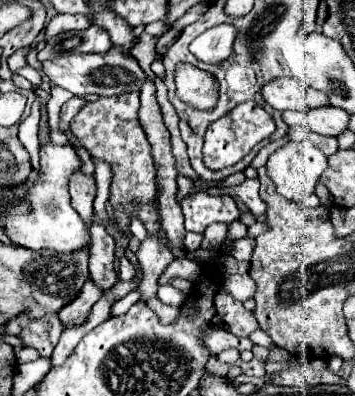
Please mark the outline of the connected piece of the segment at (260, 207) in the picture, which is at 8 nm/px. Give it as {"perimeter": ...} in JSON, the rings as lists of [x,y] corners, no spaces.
{"perimeter":[[[256,178],[256,180],[244,180],[240,186],[232,186],[232,188],[218,188],[218,186],[214,186],[214,188],[208,188],[208,192],[212,196],[240,198],[252,210],[252,214],[258,216],[258,214],[266,214],[266,204],[258,196],[258,188],[260,188],[260,182]]]}

